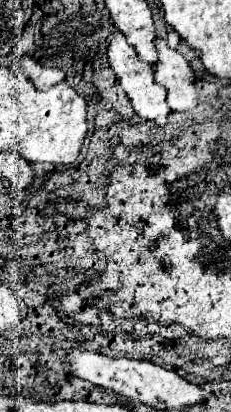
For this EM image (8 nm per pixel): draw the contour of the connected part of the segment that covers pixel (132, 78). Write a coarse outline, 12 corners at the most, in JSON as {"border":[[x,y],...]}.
{"border":[[121,31],[107,39],[109,67],[143,119],[167,123],[171,107],[153,67]]}

